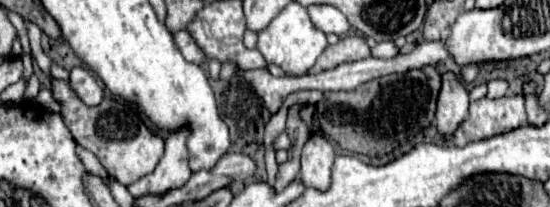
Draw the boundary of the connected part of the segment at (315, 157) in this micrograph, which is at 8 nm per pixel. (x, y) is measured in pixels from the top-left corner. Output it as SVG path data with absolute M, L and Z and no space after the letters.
M312 137L302 151L302 171L300 171L300 181L306 187L326 191L330 187L330 171L334 163L334 149L328 139L322 137Z

